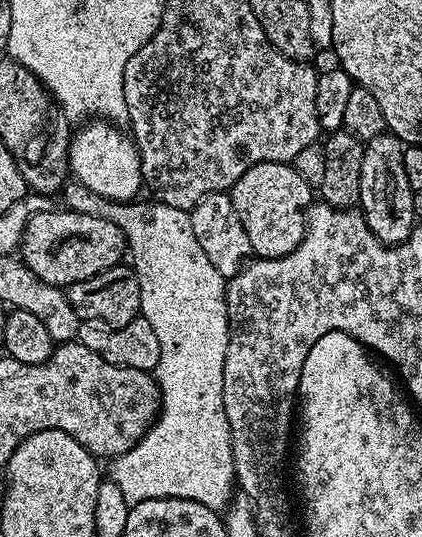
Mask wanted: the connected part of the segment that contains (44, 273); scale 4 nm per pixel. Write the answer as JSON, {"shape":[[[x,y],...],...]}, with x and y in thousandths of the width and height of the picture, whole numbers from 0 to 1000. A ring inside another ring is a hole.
{"shape":[[[123,385],[69,412],[43,469],[55,492],[88,512],[88,520],[156,534],[185,523],[209,523],[220,512],[284,492],[301,471],[301,449],[287,423],[277,423],[277,415],[258,415],[258,408]]]}

